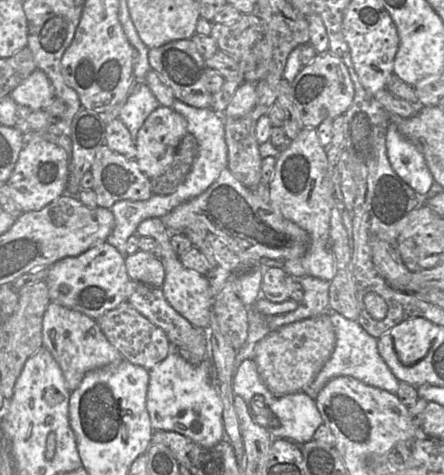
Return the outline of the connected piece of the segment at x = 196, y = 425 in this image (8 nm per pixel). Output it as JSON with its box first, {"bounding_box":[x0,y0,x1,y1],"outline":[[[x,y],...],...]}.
{"bounding_box":[146,352,225,448],"outline":[[[170,352],[149,370],[146,405],[154,430],[180,433],[204,448],[211,448],[225,439],[223,403],[212,384],[208,359],[193,365],[177,352]]]}

